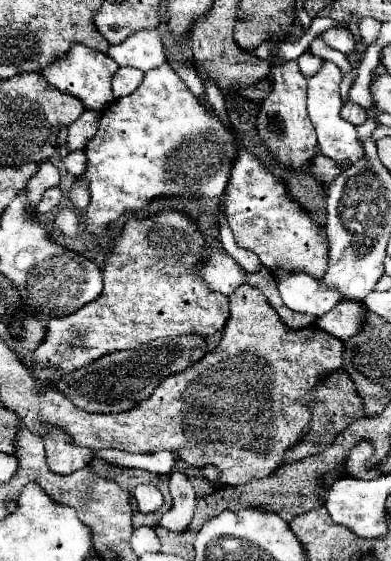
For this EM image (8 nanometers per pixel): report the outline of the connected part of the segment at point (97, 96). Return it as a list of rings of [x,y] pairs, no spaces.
[[[75,43],[67,53],[65,57],[61,59],[55,59],[55,63],[47,65],[45,69],[41,69],[41,75],[57,89],[61,89],[63,93],[71,93],[75,95],[77,99],[81,99],[85,103],[87,109],[105,109],[109,107],[109,103],[115,101],[113,97],[113,91],[111,91],[111,77],[113,73],[119,69],[119,65],[105,53],[101,51],[95,51],[95,49],[89,49],[81,43]]]

